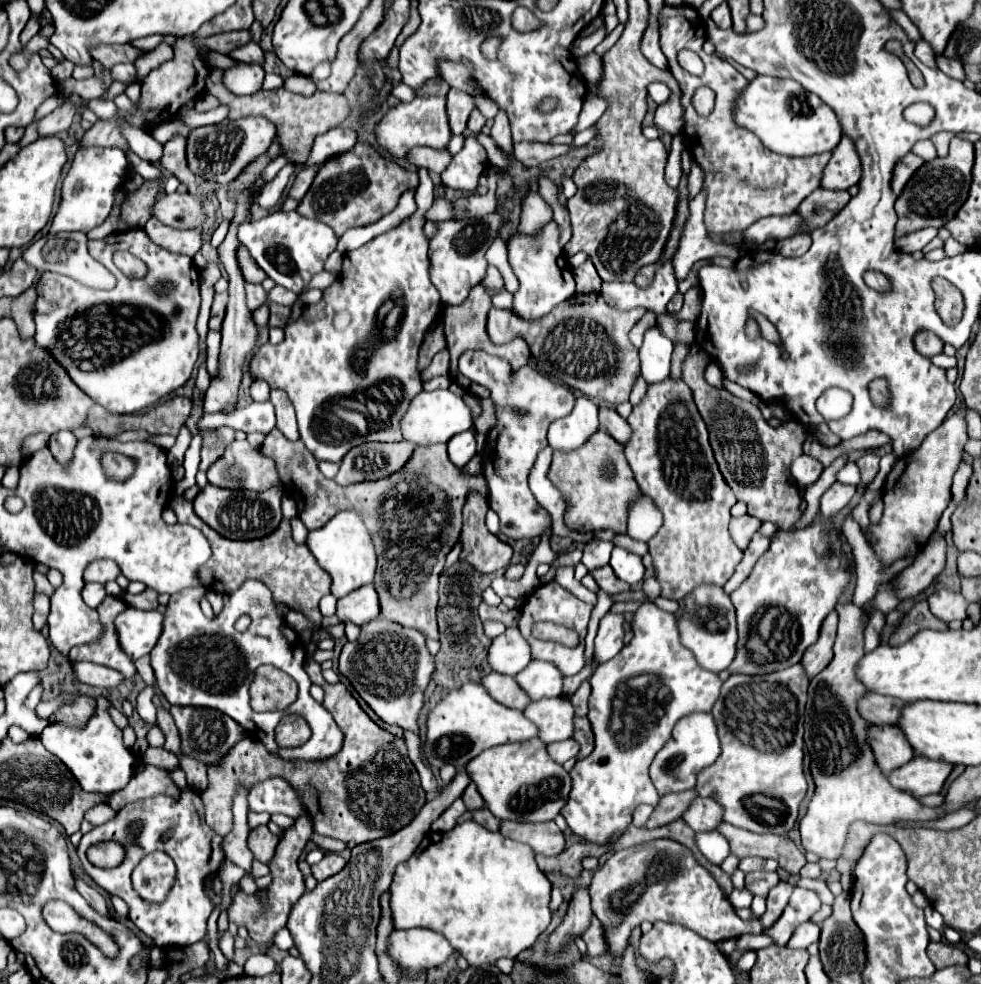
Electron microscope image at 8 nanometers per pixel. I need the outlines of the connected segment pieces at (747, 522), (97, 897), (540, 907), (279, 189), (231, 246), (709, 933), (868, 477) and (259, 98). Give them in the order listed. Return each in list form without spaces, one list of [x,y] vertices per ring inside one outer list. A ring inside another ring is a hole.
[[[741,515],[741,517],[733,517],[733,519],[731,519],[729,533],[731,533],[735,545],[737,545],[741,551],[747,549],[749,541],[751,541],[751,537],[755,535],[755,531],[759,529],[759,525],[761,525],[761,521],[757,521],[757,519],[751,517],[751,515]]]
[[[75,879],[75,889],[85,897],[85,901],[95,909],[95,911],[99,911],[101,915],[105,913],[109,913],[107,911],[107,903],[105,903],[105,899],[103,899],[103,895],[99,893],[99,891],[95,891],[93,887],[89,887],[85,881],[81,881],[81,879]]]
[[[475,821],[457,823],[445,833],[427,833],[415,853],[397,865],[389,891],[393,925],[397,929],[425,927],[443,933],[471,967],[495,963],[499,957],[515,959],[521,951],[529,949],[551,923],[551,883],[537,867],[535,853],[529,845],[493,833]]]
[[[287,165],[287,167],[283,167],[279,173],[277,173],[277,177],[273,179],[273,181],[269,181],[267,185],[265,185],[265,189],[261,191],[261,195],[259,195],[259,205],[263,207],[263,209],[273,209],[273,207],[277,207],[279,205],[279,201],[281,201],[281,195],[283,195],[283,189],[285,189],[285,185],[287,185],[287,181],[289,181],[289,175],[293,175],[293,165]]]
[[[257,177],[257,181],[237,197],[235,217],[233,217],[233,221],[229,225],[229,233],[227,233],[225,241],[217,247],[219,263],[223,265],[223,269],[225,269],[225,273],[229,277],[229,305],[227,305],[227,315],[225,315],[223,329],[221,329],[223,341],[221,341],[221,355],[219,355],[219,373],[217,373],[215,379],[211,379],[211,385],[209,385],[207,393],[205,393],[205,413],[223,413],[225,405],[237,407],[237,401],[239,401],[237,395],[239,395],[239,385],[241,385],[243,373],[245,373],[245,369],[249,365],[249,359],[253,357],[253,353],[257,349],[259,331],[257,331],[257,325],[253,321],[253,311],[245,305],[245,279],[243,279],[241,269],[237,267],[237,247],[241,245],[241,241],[237,237],[237,227],[243,221],[247,221],[247,217],[251,215],[253,199],[261,191],[261,187],[263,187],[263,179]]]
[[[655,839],[649,843],[641,843],[635,845],[633,849],[621,849],[615,851],[593,875],[591,885],[589,885],[589,895],[591,895],[591,905],[593,905],[593,913],[595,917],[603,923],[605,933],[607,933],[607,941],[609,941],[609,953],[613,955],[621,955],[623,949],[627,947],[627,939],[631,935],[631,929],[635,925],[641,925],[643,921],[667,921],[667,923],[677,923],[683,927],[689,927],[691,931],[699,933],[701,937],[713,941],[713,943],[721,943],[725,939],[735,939],[741,937],[745,933],[759,933],[761,925],[759,921],[741,921],[735,915],[733,905],[729,903],[727,895],[721,891],[721,887],[717,885],[717,881],[713,879],[713,875],[695,859],[693,851],[683,847],[677,841],[671,839]]]
[[[865,453],[857,459],[857,467],[861,469],[861,487],[867,487],[879,471],[879,457],[875,453]]]
[[[213,69],[209,73],[205,87],[213,97],[219,99],[221,105],[229,107],[229,117],[231,119],[239,119],[239,117],[245,117],[245,115],[261,115],[261,117],[267,117],[271,123],[275,123],[279,143],[281,143],[285,155],[293,163],[305,161],[309,157],[309,153],[311,153],[315,137],[329,131],[329,129],[333,129],[333,127],[337,127],[349,115],[349,109],[351,109],[343,95],[323,93],[323,91],[317,91],[309,99],[305,99],[305,97],[301,97],[297,93],[289,93],[285,89],[273,89],[273,91],[261,89],[258,93],[253,93],[253,95],[237,97],[233,93],[229,93],[229,89],[225,89],[221,69]]]

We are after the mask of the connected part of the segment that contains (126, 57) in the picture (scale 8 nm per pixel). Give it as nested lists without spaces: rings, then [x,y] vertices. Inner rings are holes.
[[[131,43],[125,45],[93,45],[93,49],[89,49],[89,55],[101,63],[101,67],[111,69],[117,63],[133,63],[137,57],[145,55],[145,51],[133,47]]]

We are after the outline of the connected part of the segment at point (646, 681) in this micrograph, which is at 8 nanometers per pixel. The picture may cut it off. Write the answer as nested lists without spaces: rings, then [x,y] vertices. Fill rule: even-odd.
[[[643,603],[643,607],[639,607],[635,613],[633,633],[635,637],[631,639],[631,643],[623,647],[611,661],[599,665],[589,679],[593,687],[593,693],[589,697],[589,721],[595,733],[595,749],[587,759],[579,759],[571,769],[573,789],[567,805],[561,811],[571,831],[585,843],[593,845],[615,843],[631,825],[633,811],[639,805],[647,803],[651,807],[657,807],[659,795],[647,773],[653,757],[671,739],[673,727],[681,717],[695,711],[713,709],[723,685],[719,675],[701,669],[693,653],[689,653],[689,649],[681,645],[677,619],[673,613],[659,609],[655,603]]]

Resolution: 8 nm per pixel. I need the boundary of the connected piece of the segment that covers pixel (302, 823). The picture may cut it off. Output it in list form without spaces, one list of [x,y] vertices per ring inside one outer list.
[[[301,815],[295,819],[295,825],[291,825],[283,835],[281,835],[279,845],[277,845],[277,853],[273,857],[273,861],[269,863],[273,881],[267,887],[267,891],[257,891],[253,895],[247,895],[243,889],[237,891],[237,895],[233,897],[231,907],[227,909],[229,915],[229,923],[235,923],[237,927],[247,927],[251,939],[259,945],[273,945],[273,937],[279,929],[285,927],[289,911],[293,907],[293,903],[305,893],[305,883],[303,883],[303,875],[297,869],[297,859],[303,851],[311,836],[313,835],[313,823],[307,815]]]

